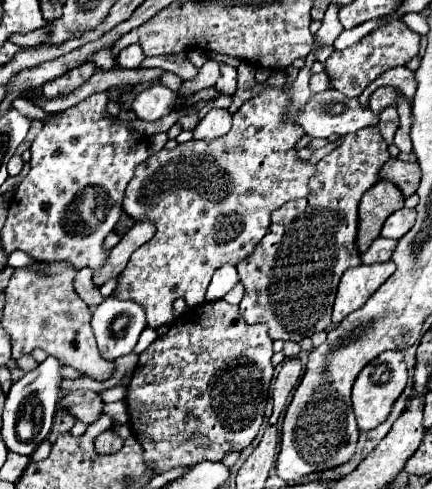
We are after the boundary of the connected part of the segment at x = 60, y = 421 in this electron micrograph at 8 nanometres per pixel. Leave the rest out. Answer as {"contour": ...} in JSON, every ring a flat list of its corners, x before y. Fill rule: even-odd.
{"contour":[[59,405,57,415,55,415,55,421,53,421,53,429,51,429,51,433,49,433,47,439,49,439,51,443,55,443,55,439,57,439,59,435,71,431,71,427,75,425,75,421,77,421,77,419,73,419,73,415,71,415,67,409,63,409,63,407]]}

